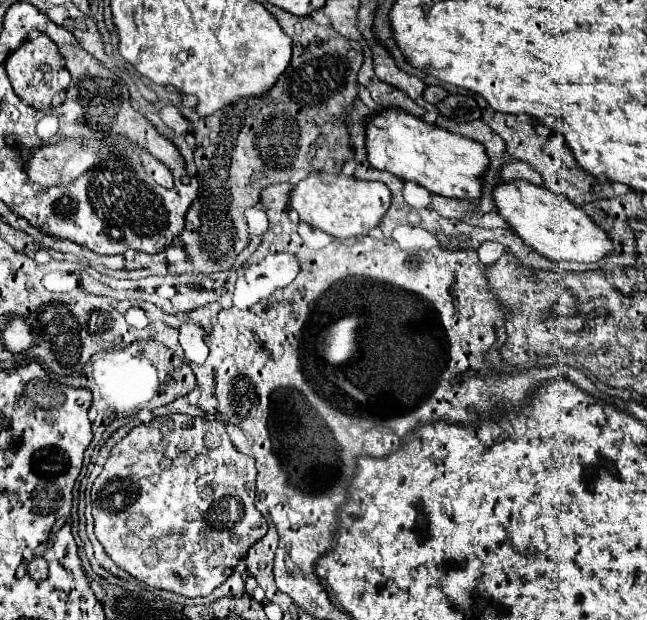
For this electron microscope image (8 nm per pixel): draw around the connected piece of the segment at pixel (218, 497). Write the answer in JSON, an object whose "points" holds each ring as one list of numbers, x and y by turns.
{"points":[[172,414,136,426,110,452,104,470,92,486,92,516,96,538,106,554,148,586,180,596,208,596,244,558,248,548,268,532,268,522,256,510,254,458,240,454,220,420]]}

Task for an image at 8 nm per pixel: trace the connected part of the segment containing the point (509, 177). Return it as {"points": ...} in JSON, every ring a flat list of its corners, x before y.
{"points":[[510,160,502,166,502,172,500,172,500,178,502,182,516,182,516,180,526,180,534,186,544,186,544,180,542,176,532,168,528,166,526,162,520,162,520,160]]}

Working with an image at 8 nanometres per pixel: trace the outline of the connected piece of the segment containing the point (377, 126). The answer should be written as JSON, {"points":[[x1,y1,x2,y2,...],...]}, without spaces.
{"points":[[386,108,368,120,366,150,368,160,376,170,384,170,402,180,416,182,432,194,470,202,480,200,482,176,490,166,488,154,480,142,452,134,404,110,392,108]]}

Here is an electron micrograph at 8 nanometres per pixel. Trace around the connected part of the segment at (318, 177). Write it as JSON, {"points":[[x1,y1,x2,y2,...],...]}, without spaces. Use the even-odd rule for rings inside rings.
{"points":[[312,172,306,180,298,182,290,192,290,208,294,208,306,224,322,228,334,238,346,240,352,236,366,236,374,226,380,224,382,216,390,208,392,192,382,182,358,180,344,174]]}

